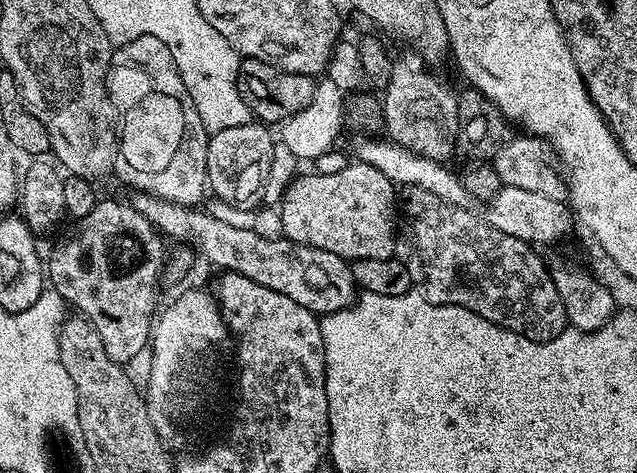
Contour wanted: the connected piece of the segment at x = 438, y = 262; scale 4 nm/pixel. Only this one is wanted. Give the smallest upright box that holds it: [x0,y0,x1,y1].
[396,185,569,340]

